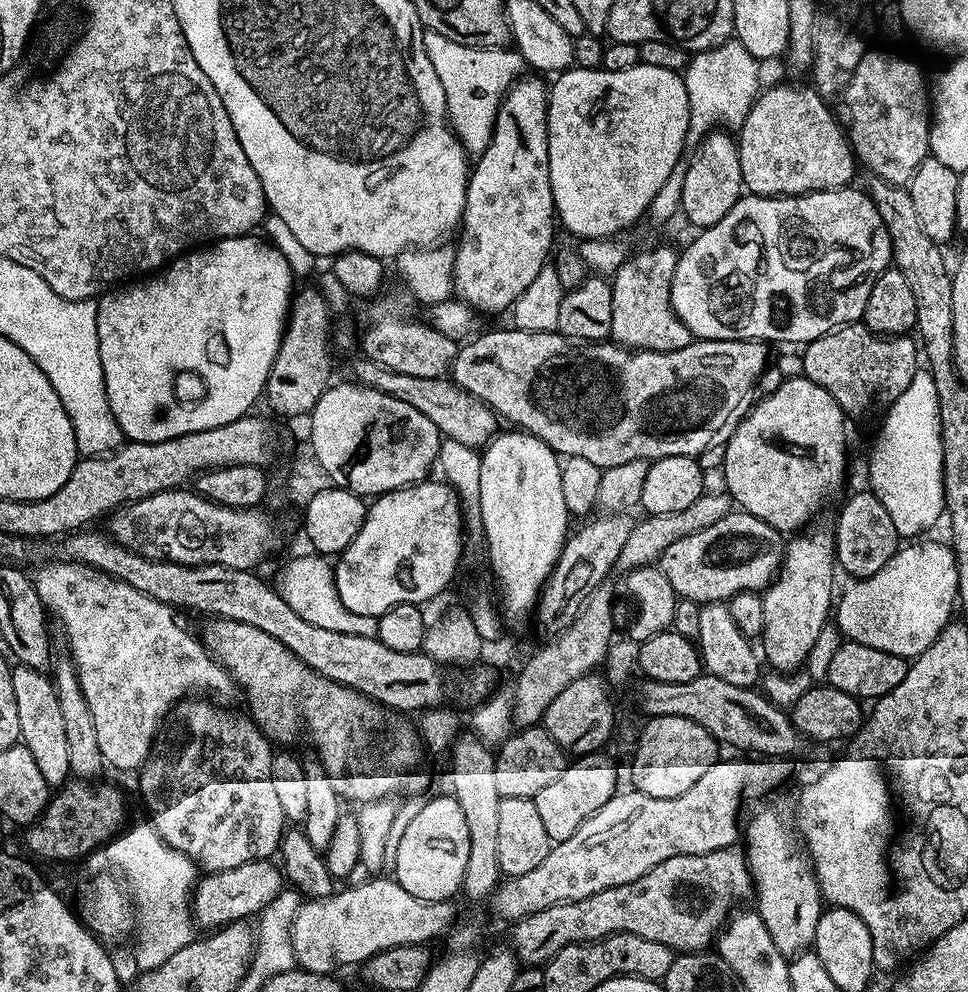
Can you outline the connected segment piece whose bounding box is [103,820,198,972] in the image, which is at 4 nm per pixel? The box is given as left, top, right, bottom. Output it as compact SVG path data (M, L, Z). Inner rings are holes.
M142 820L131 824L105 845L103 849L107 862L114 868L124 881L129 899L132 902L134 915L134 938L137 939L133 947L133 954L139 971L145 972L156 969L168 961L171 955L178 953L186 945L192 944L196 938L196 923L191 909L191 895L198 879L198 869L188 855L170 847L157 834L151 823Z

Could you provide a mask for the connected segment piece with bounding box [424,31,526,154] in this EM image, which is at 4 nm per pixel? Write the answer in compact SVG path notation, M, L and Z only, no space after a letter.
M425 31L424 45L426 54L430 54L430 63L434 65L434 74L446 90L448 103L448 123L460 139L464 151L479 154L486 150L492 137L492 127L500 109L500 103L509 88L525 75L526 65L520 53L511 47L479 48L442 38L442 34Z

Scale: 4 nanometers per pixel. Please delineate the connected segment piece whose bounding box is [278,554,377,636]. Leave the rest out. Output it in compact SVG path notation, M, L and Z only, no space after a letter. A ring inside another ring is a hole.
M319 554L307 555L294 557L280 576L278 591L290 606L290 610L294 610L298 618L306 618L310 626L322 626L322 630L338 630L338 634L375 636L377 617L350 614L350 610L342 606L342 598L338 598L333 565Z

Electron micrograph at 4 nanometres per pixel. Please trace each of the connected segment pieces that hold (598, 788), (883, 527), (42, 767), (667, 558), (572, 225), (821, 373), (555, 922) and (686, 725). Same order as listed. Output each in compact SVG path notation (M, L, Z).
M593 754L573 759L568 767L562 770L562 775L550 786L538 790L534 797L538 806L538 815L546 825L546 834L554 842L570 838L582 822L586 822L606 802L610 802L612 796L617 795L616 788L616 764L605 754Z
M871 490L864 492L856 492L844 505L840 508L840 513L834 519L834 531L836 534L836 555L835 563L845 572L846 575L852 576L856 580L864 580L867 576L878 574L878 570L882 570L882 566L886 566L886 562L890 562L890 558L894 558L896 549L901 547L902 538L898 534L898 530L894 530L894 522L890 519L890 513L886 511L886 506L882 506L882 502L878 502L878 498Z
M16 666L12 669L12 677L14 699L18 705L18 730L21 741L26 746L26 750L30 750L30 755L38 765L42 778L46 778L49 789L59 790L68 783L72 771L62 709L58 706L58 694L54 690L51 679L44 672Z
M733 510L726 518L714 522L714 526L706 526L706 530L698 530L698 534L690 534L686 538L678 538L666 550L661 552L658 566L670 578L670 586L674 586L677 597L693 600L701 606L727 602L739 592L760 592L777 579L780 563L784 560L785 537L771 528L766 522L754 518L749 512Z
M638 63L630 70L607 72L605 68L577 68L559 73L548 88L548 165L550 166L550 186L559 223L568 232L573 232L580 240L602 240L605 236L616 236L623 228L645 219L654 194L662 190L662 182L670 178L676 164L681 163L680 156L688 144L688 127L690 126L690 98L686 94L684 77L679 72L662 70L658 66L646 66Z
M863 322L843 324L833 332L822 334L822 338L814 338L802 348L803 376L814 382L814 386L822 386L822 390L826 390L826 394L830 394L830 398L834 398L834 402L838 402L838 406L849 417L862 415L875 400L896 400L898 394L910 386L921 360L921 349L911 335L882 336L879 332L871 332Z
M733 846L701 856L666 858L666 862L654 866L654 870L642 874L642 878L634 882L590 894L590 898L582 898L569 904L555 904L533 916L527 916L525 920L517 920L511 925L511 951L516 953L517 961L521 965L543 966L558 954L558 950L562 950L562 946L588 944L591 940L601 940L619 932L638 934L642 938L652 939L653 942L662 942L662 946L671 948L677 954L705 951L729 919L733 911L732 904L746 899L747 896L749 899L754 892L748 857L738 849L739 847Z
M653 716L643 721L644 729L636 740L636 753L632 756L632 784L637 792L646 794L650 798L678 798L678 794L686 794L706 770L718 759L718 742L705 728L698 726L698 722L690 722L690 718L677 716Z

